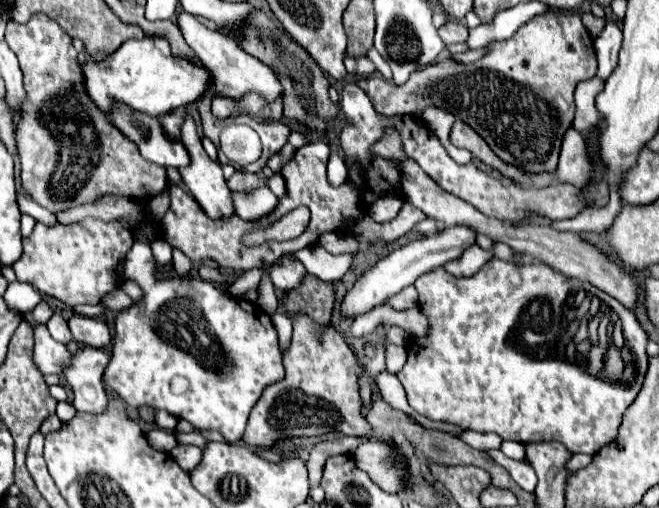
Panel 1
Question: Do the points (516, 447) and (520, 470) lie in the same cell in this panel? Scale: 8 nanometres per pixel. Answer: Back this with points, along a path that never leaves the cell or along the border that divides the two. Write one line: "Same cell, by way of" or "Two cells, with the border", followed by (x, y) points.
Two cells, with the border (500, 448), (511, 459), (516, 459), (517, 461), (525, 459)

